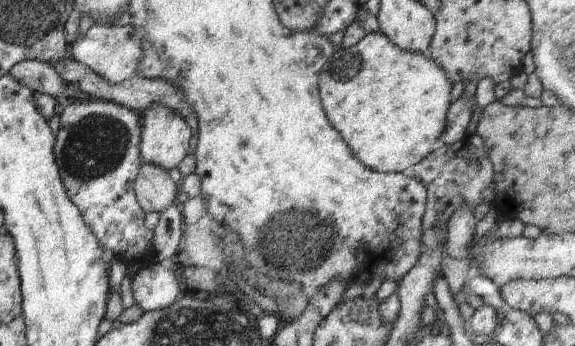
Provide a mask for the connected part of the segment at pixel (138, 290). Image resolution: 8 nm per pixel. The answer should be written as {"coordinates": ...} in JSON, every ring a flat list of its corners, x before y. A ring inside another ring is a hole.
{"coordinates":[[147,263,132,279,134,303,143,312,170,307,183,294,176,273,169,264]]}

